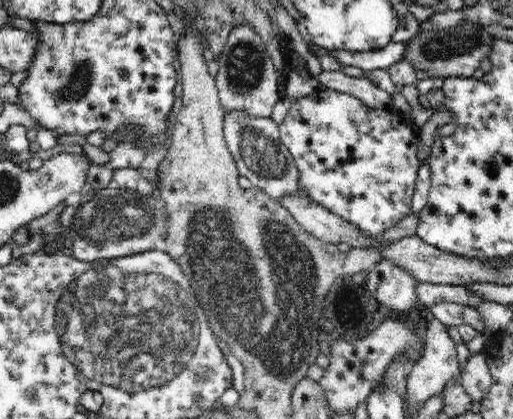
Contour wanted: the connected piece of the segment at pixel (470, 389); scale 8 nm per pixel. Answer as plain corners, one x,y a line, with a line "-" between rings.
485,353
470,354
460,371
460,384
473,401
482,401
493,386

